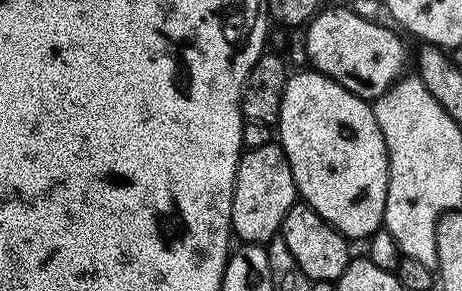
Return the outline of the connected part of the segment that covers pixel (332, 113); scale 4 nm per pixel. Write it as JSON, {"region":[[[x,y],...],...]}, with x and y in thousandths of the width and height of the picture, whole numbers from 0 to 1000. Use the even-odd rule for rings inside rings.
{"region":[[[677,234],[636,251],[619,271],[615,344],[597,423],[597,474],[623,536],[645,677],[701,742],[701,756],[710,756],[710,770],[725,777],[747,818],[799,821],[829,773],[844,601],[844,543],[835,533],[823,426],[814,426],[810,368],[794,340],[773,337],[753,316],[753,302],[727,289]]]}

